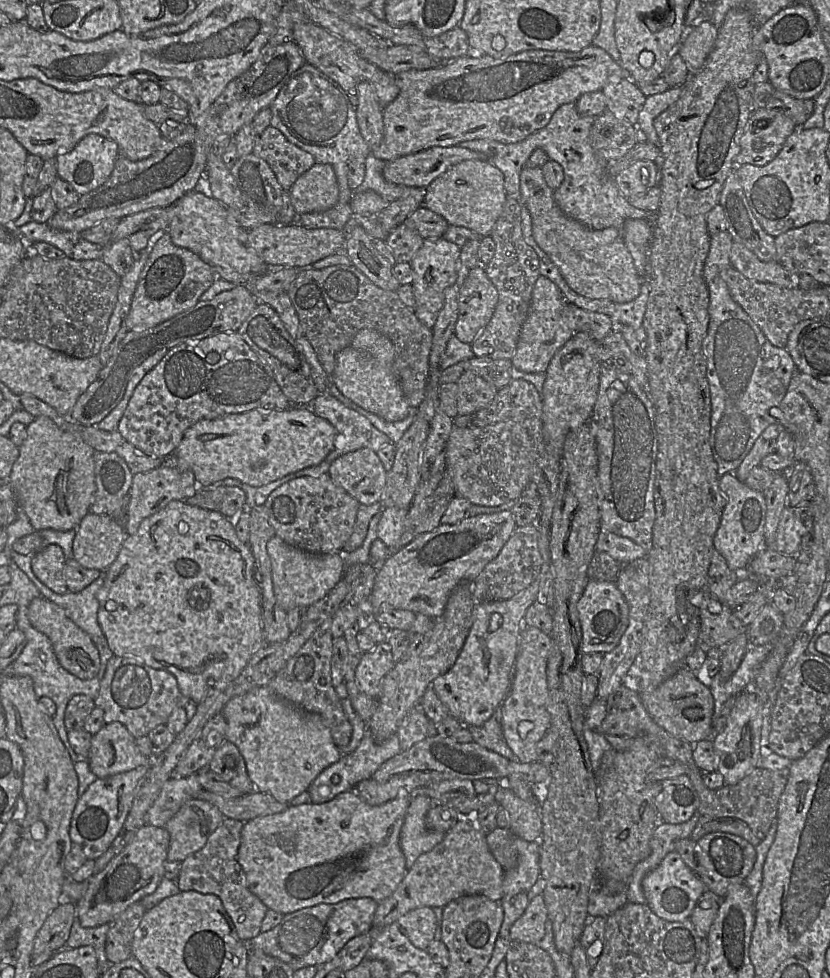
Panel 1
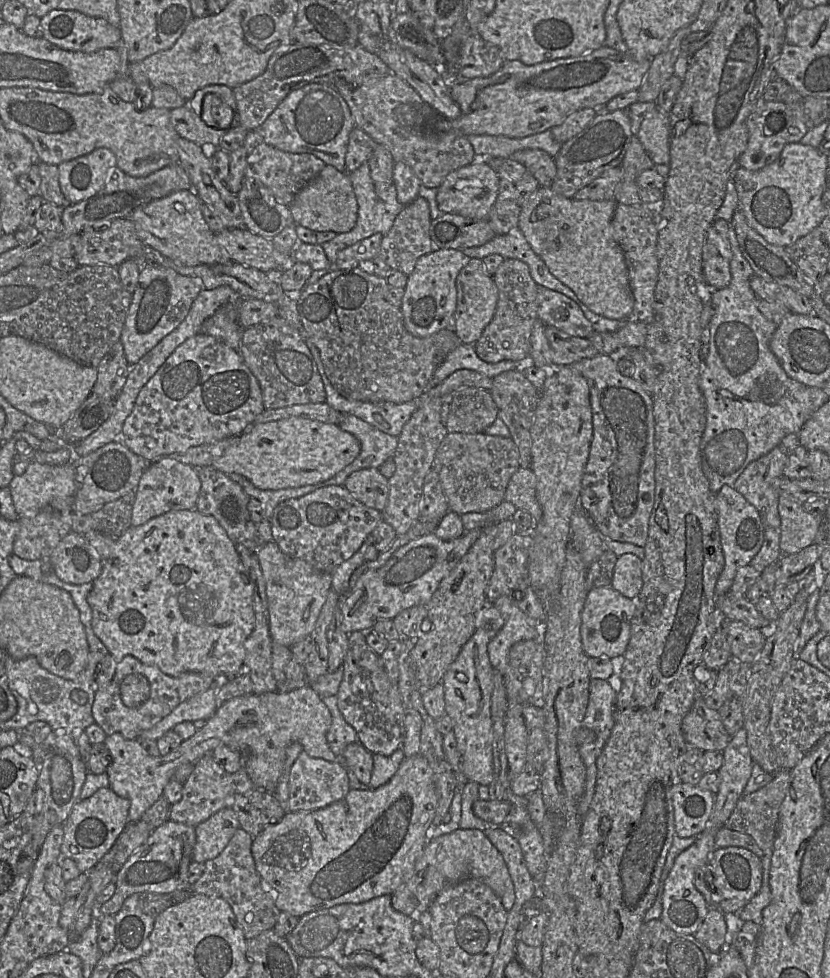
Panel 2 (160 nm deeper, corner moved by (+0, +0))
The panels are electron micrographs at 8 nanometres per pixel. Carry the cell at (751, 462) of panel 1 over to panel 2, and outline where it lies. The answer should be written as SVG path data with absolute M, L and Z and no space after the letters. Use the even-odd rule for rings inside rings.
M777 446L766 455L751 462L737 478L733 486L757 509L763 523L764 531L766 527L780 529L781 520L778 512L780 492L778 490L778 481L784 476L783 472L787 461L788 452Z

